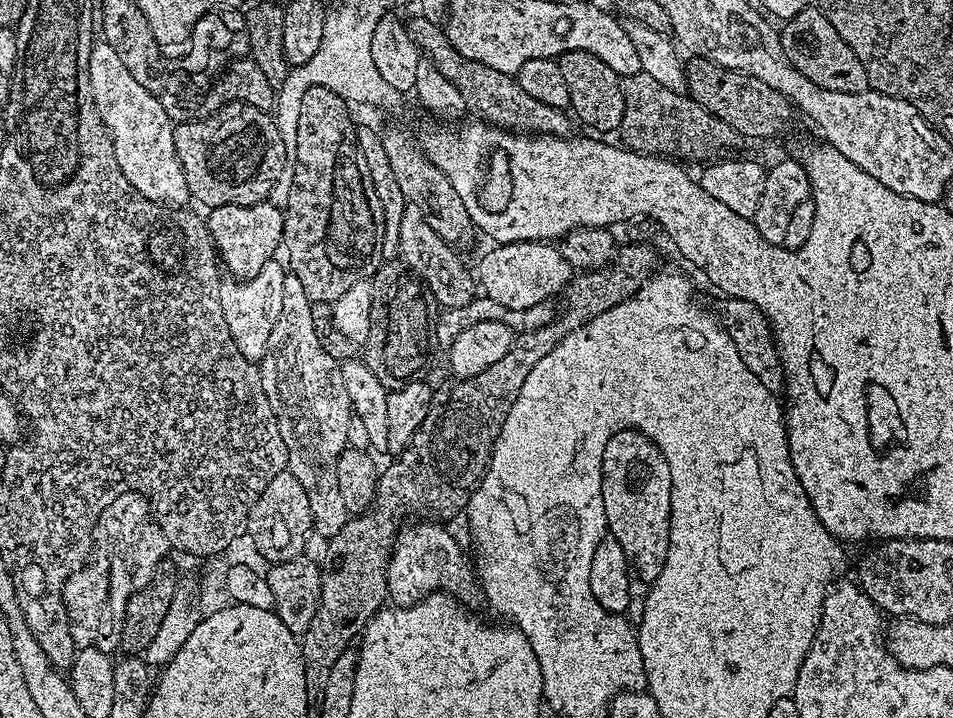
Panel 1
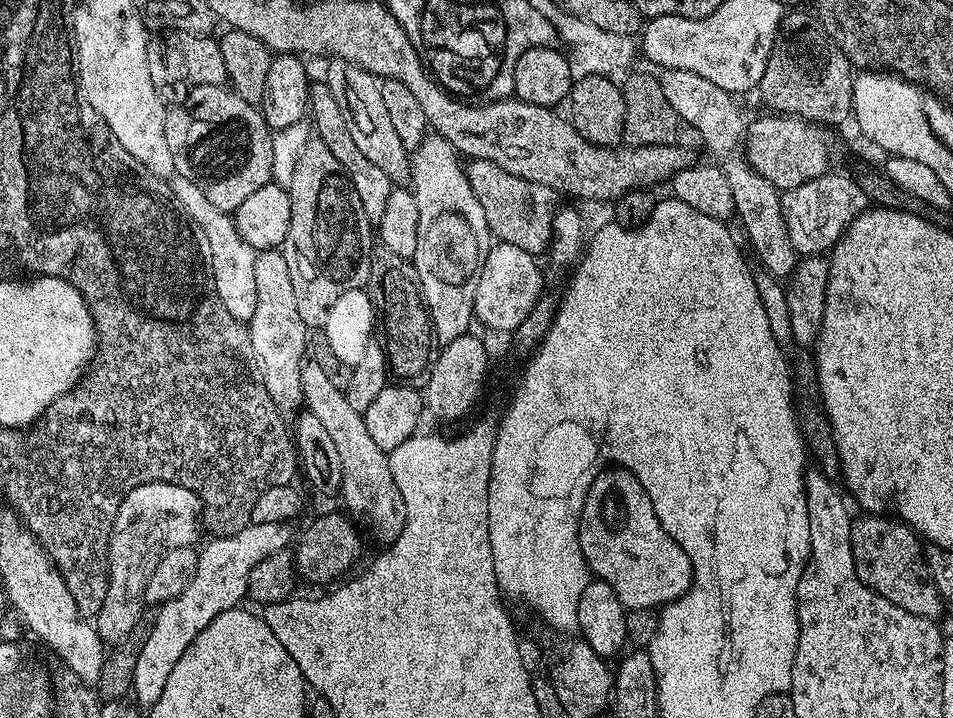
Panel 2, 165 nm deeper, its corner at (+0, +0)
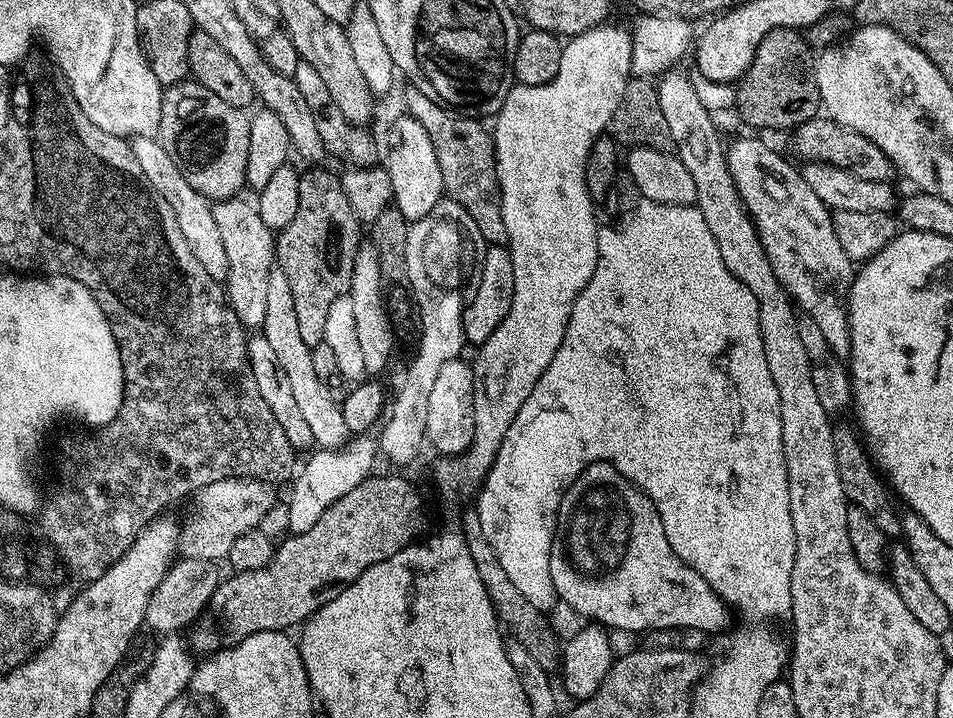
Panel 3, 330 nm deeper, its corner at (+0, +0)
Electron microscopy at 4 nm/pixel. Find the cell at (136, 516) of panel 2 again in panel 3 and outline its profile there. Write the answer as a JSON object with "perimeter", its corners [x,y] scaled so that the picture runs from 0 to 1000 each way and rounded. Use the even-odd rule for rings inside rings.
{"perimeter":[[[247,663],[209,680],[204,687],[197,720],[189,730],[188,773],[224,783],[234,781],[239,773],[241,759],[246,756],[246,749],[254,749],[254,744],[272,737],[279,710],[283,710],[292,699],[290,685],[286,675],[261,663]]]}

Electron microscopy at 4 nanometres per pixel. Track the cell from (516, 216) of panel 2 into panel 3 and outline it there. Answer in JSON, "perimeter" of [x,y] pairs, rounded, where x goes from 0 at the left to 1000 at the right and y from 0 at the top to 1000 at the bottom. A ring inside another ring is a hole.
{"perimeter":[[[429,121],[424,134],[427,160],[439,170],[443,170],[447,187],[451,187],[451,198],[455,203],[455,214],[460,214],[460,237],[464,237],[464,253],[467,269],[473,277],[480,279],[490,292],[493,304],[506,320],[506,331],[513,343],[525,343],[532,336],[531,315],[527,309],[525,297],[525,262],[520,256],[520,206],[516,201],[516,185],[511,177],[507,178],[505,169],[497,162],[488,162],[486,156],[478,156],[475,150],[466,150],[458,139],[438,123]]]}

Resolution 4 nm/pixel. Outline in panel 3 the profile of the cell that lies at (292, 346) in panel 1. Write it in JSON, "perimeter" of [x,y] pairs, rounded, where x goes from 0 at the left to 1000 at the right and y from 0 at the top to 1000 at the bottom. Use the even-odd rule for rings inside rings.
{"perimeter":[[[252,277],[229,279],[221,288],[225,309],[229,309],[229,320],[233,326],[233,343],[237,343],[237,416],[257,458],[269,460],[276,453],[279,437],[279,398],[283,398],[290,359],[290,336],[286,319],[275,309],[272,288]]]}

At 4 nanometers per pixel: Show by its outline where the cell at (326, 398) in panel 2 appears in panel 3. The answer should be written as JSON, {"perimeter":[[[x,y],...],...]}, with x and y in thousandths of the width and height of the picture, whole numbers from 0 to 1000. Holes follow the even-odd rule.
{"perimeter":[[[293,370],[286,372],[283,398],[279,398],[279,437],[275,465],[279,476],[283,476],[292,506],[296,508],[296,517],[304,526],[308,556],[322,591],[325,592],[328,614],[337,625],[356,624],[364,617],[367,603],[363,593],[363,582],[359,582],[354,553],[336,531],[334,521],[329,521],[327,486],[321,482],[321,476],[317,476],[317,468],[313,461],[313,443],[308,437],[308,409],[304,405],[304,393],[300,393],[300,382],[296,382]]]}

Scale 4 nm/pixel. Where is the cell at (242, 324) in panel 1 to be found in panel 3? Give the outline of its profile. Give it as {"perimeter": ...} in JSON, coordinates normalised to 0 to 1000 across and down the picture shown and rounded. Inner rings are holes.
{"perimeter":[[[140,189],[136,202],[145,231],[149,231],[149,242],[153,242],[153,253],[157,253],[159,263],[175,281],[178,292],[183,292],[187,320],[191,320],[191,331],[195,331],[199,348],[204,348],[204,359],[212,365],[220,387],[232,393],[238,391],[237,343],[233,343],[233,326],[229,320],[229,309],[225,309],[220,280],[212,270],[208,270],[208,265],[204,265],[204,259],[195,253],[195,248],[191,248],[191,237],[183,231],[183,220],[174,214],[164,189]]]}

